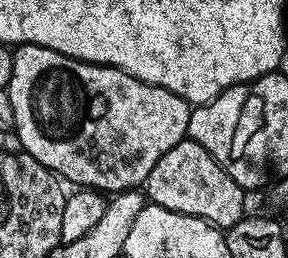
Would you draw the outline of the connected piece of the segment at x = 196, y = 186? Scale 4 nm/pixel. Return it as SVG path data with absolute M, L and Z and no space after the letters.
M185 140L174 144L150 172L146 183L146 198L151 205L170 208L170 212L182 212L186 216L198 216L211 226L227 232L246 217L244 198L246 192L202 148L202 144Z

